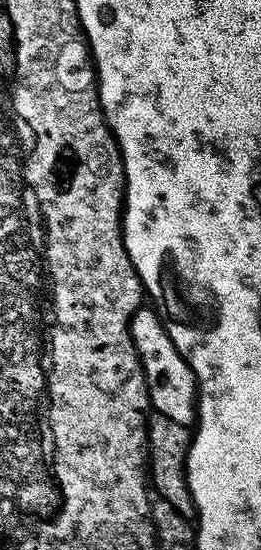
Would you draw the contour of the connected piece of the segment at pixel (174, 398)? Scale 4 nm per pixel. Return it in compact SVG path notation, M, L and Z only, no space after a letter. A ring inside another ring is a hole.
M140 306L131 319L133 346L139 355L143 373L147 379L147 393L151 396L151 408L173 418L173 422L191 426L197 420L197 385L195 375L187 359L173 346L163 317L151 306Z

